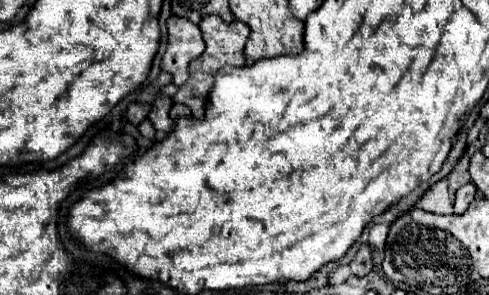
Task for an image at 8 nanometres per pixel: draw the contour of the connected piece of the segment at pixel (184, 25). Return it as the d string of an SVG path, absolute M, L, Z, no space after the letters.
M170 16L166 24L168 24L168 46L162 56L160 68L172 74L172 84L182 86L188 80L190 60L204 52L202 32L196 24L178 16Z

